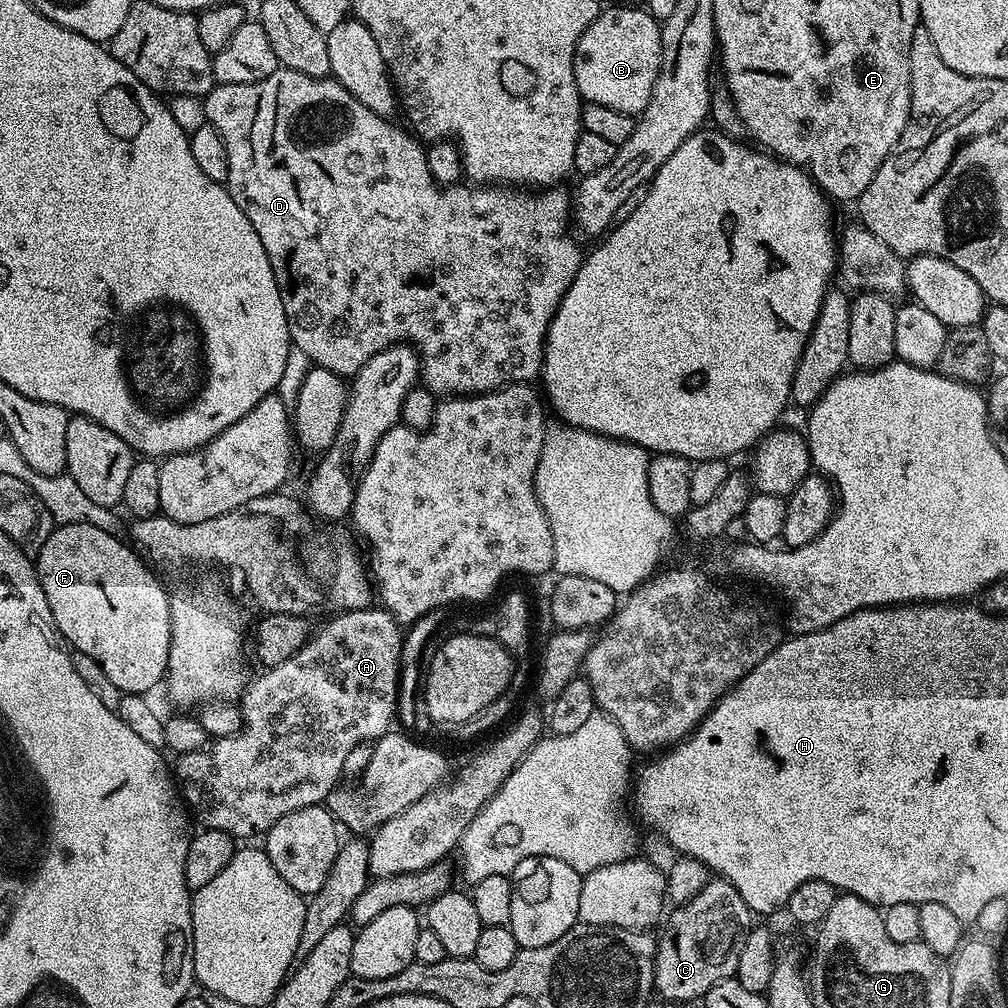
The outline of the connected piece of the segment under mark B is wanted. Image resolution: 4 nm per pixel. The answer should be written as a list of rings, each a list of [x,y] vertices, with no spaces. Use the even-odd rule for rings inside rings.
[[[643,7],[608,8],[582,34],[574,58],[574,78],[581,97],[587,103],[610,106],[610,110],[622,110],[636,118],[650,102],[654,82],[660,73],[660,24]]]

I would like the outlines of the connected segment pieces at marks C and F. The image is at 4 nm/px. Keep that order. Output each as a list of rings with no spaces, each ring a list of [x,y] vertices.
[[[723,878],[709,879],[698,894],[671,910],[672,917],[663,921],[664,929],[658,932],[656,973],[652,979],[654,992],[664,1000],[699,1001],[719,980],[735,977],[738,970],[738,954],[742,954],[742,946],[754,927],[754,913],[746,906],[735,886]]]
[[[61,524],[53,527],[42,550],[35,553],[34,563],[42,594],[46,594],[46,602],[50,602],[50,614],[61,637],[75,651],[90,654],[120,693],[148,694],[159,680],[161,683],[165,679],[168,656],[172,652],[170,592],[147,568],[145,557],[131,543],[123,544],[118,537],[116,532],[98,530],[93,524]]]

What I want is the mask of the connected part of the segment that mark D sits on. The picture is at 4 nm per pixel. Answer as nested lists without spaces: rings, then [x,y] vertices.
[[[283,66],[276,67],[274,74],[270,74],[270,78],[262,78],[258,82],[216,84],[212,91],[203,97],[202,104],[204,104],[203,119],[207,123],[213,124],[218,130],[218,134],[222,134],[224,139],[226,154],[228,155],[228,179],[226,181],[228,192],[234,198],[234,202],[238,202],[242,214],[246,214],[246,218],[250,218],[250,226],[254,226],[254,230],[258,230],[258,238],[262,238],[262,246],[266,246],[266,258],[270,258],[270,266],[274,270],[274,278],[278,282],[282,306],[286,310],[288,334],[291,343],[295,347],[301,348],[315,367],[330,370],[334,375],[341,378],[351,378],[356,375],[358,370],[362,370],[362,366],[366,366],[366,362],[370,362],[370,358],[374,358],[374,354],[392,348],[396,344],[405,343],[414,346],[416,354],[420,358],[419,379],[422,381],[423,387],[430,389],[438,398],[477,396],[479,392],[493,392],[496,388],[505,388],[508,384],[527,384],[535,381],[535,376],[537,379],[541,375],[544,367],[544,343],[548,337],[548,327],[566,294],[566,290],[574,282],[582,263],[582,251],[580,252],[579,246],[576,245],[575,238],[568,233],[570,213],[573,211],[574,204],[569,194],[567,196],[563,192],[563,187],[548,186],[543,190],[513,190],[508,186],[469,186],[464,182],[441,186],[430,174],[425,145],[411,131],[405,130],[403,132],[402,129],[395,128],[391,124],[393,122],[391,119],[378,115],[374,110],[364,106],[362,102],[358,102],[358,98],[354,98],[354,94],[350,94],[350,90],[342,87],[336,79],[315,80],[298,70],[290,70]]]

